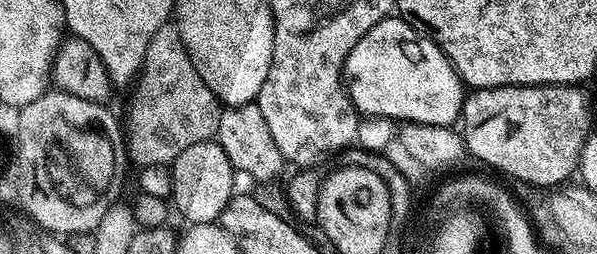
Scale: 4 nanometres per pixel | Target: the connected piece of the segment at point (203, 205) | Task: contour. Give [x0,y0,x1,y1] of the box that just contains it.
[169,141,237,223]

